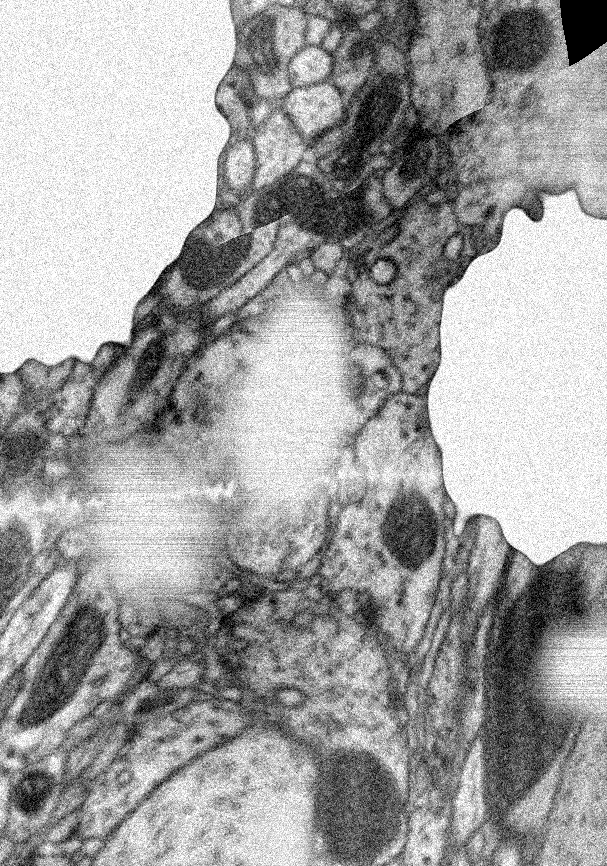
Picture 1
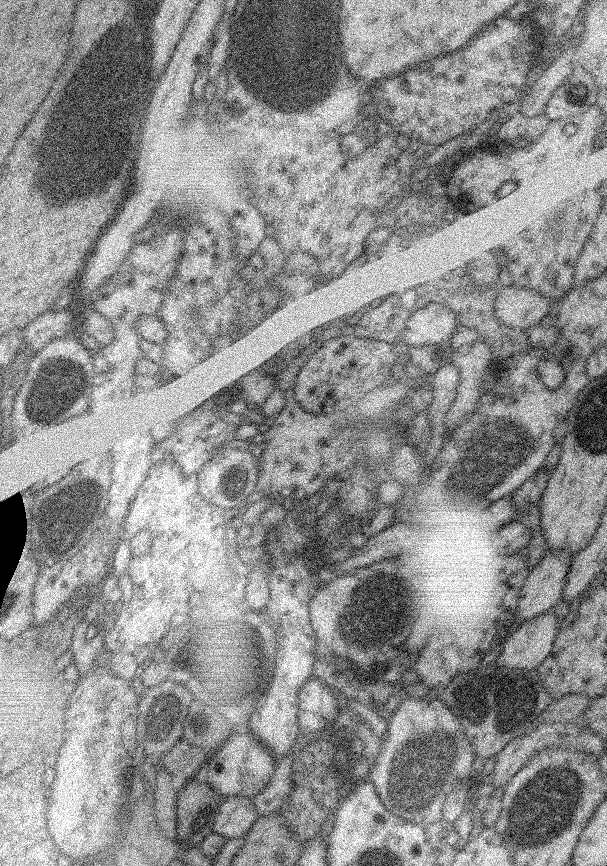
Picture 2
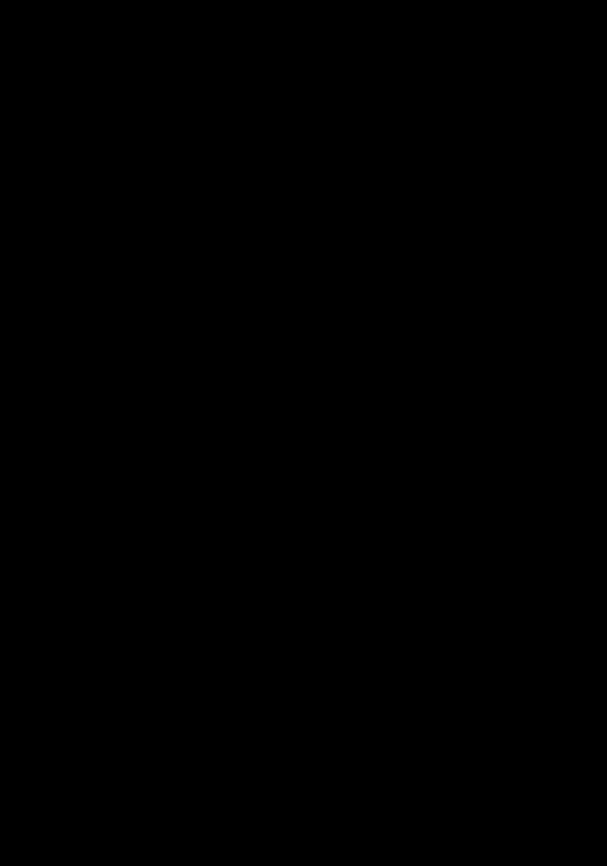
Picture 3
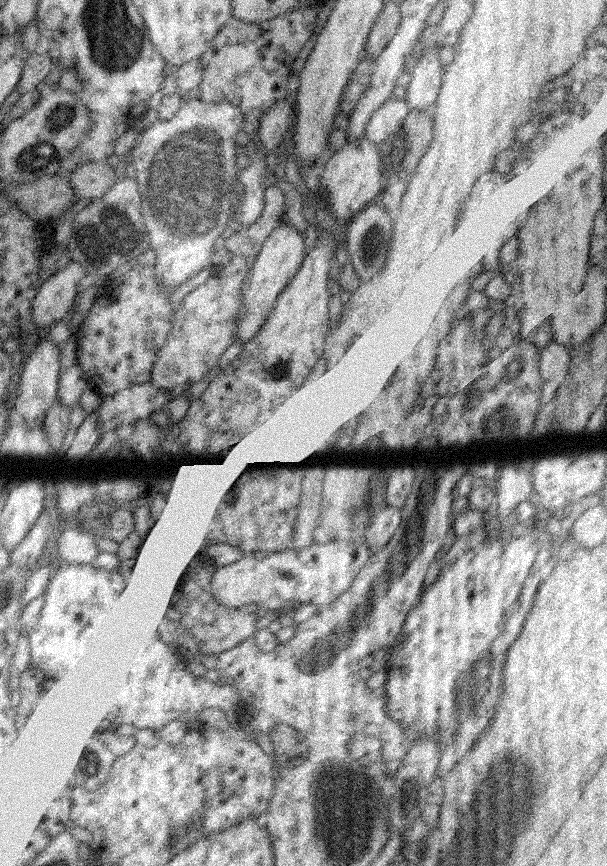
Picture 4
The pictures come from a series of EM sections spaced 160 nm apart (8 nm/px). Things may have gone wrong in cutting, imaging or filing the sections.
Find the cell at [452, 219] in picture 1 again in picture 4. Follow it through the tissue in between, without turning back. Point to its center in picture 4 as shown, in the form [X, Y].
[328, 819]

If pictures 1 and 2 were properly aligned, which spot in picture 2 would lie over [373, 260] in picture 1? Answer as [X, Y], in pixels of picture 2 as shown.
[198, 604]

